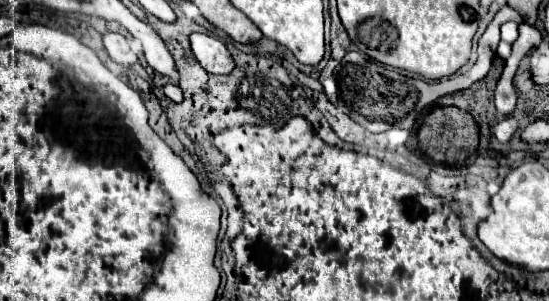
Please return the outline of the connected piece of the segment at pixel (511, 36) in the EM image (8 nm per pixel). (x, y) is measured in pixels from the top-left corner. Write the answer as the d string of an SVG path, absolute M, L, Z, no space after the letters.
M508 21L502 25L502 41L506 43L514 43L518 37L518 25L514 21Z

